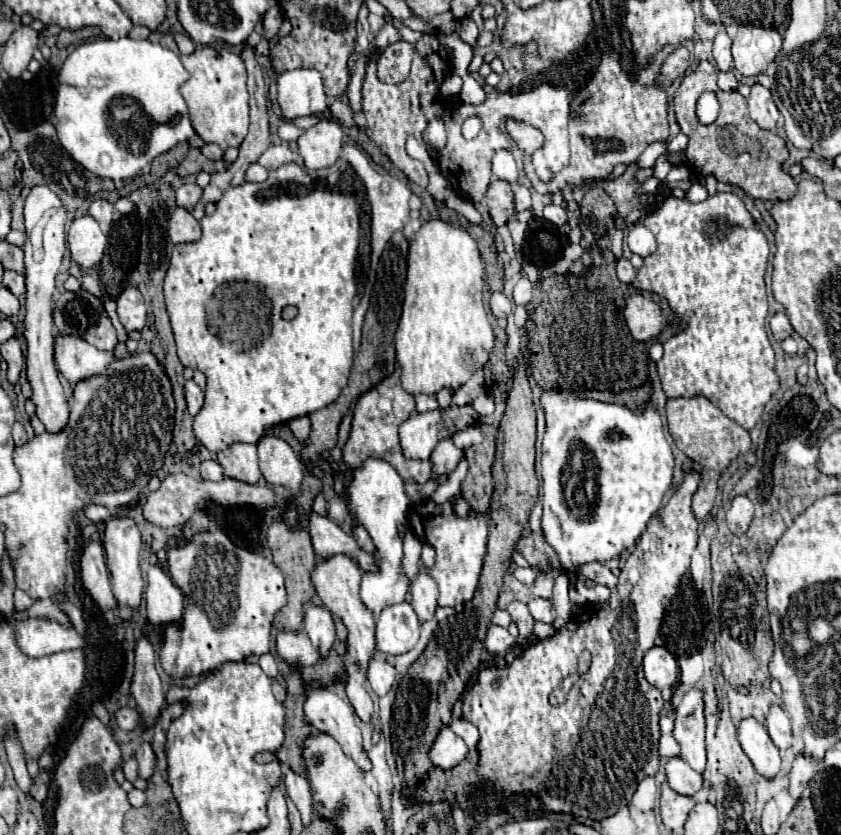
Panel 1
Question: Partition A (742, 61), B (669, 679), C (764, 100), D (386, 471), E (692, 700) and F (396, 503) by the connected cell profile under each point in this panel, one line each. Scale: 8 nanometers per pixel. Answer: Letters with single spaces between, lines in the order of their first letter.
A
B
C
D F
E

